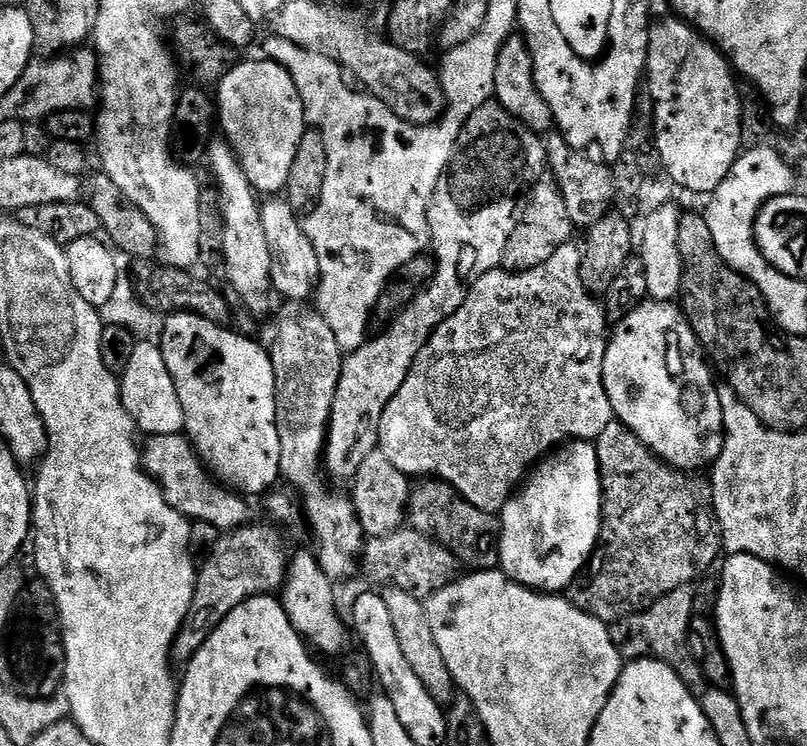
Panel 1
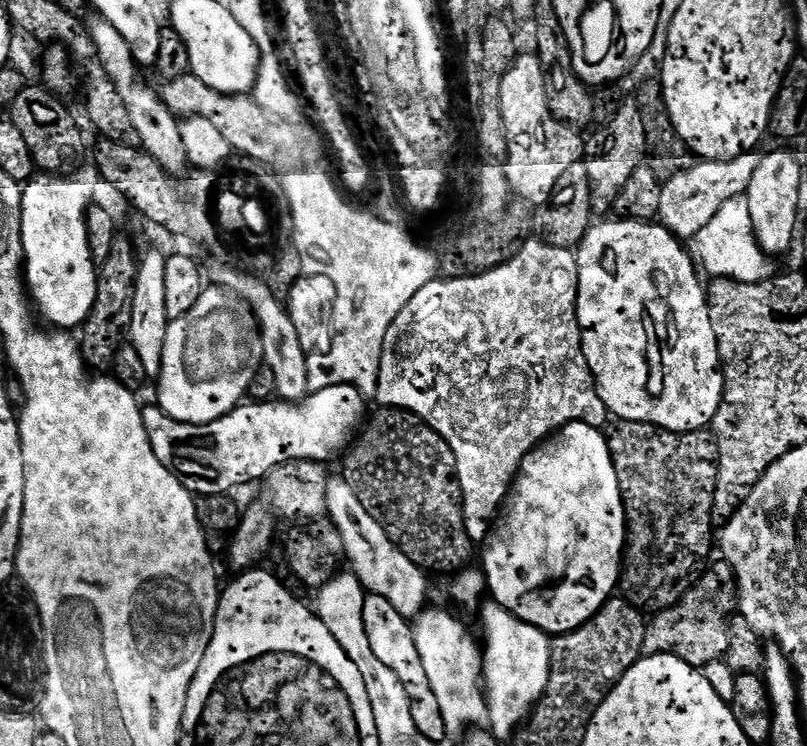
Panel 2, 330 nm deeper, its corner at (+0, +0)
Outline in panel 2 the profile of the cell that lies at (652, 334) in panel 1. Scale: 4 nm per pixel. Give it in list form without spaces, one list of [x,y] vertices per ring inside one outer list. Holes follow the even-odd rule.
[[[623,219],[593,223],[586,238],[575,249],[578,266],[576,317],[596,389],[617,421],[644,422],[670,432],[707,429],[724,401],[724,374],[714,326],[710,322],[708,294],[705,285],[700,285],[697,261],[690,252],[688,257],[684,249],[687,247],[663,224]]]

